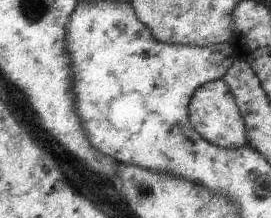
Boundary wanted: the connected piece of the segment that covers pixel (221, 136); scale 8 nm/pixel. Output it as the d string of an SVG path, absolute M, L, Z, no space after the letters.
M223 79L203 83L196 89L190 98L188 115L192 127L205 140L214 145L230 149L249 145L242 116L229 87Z

